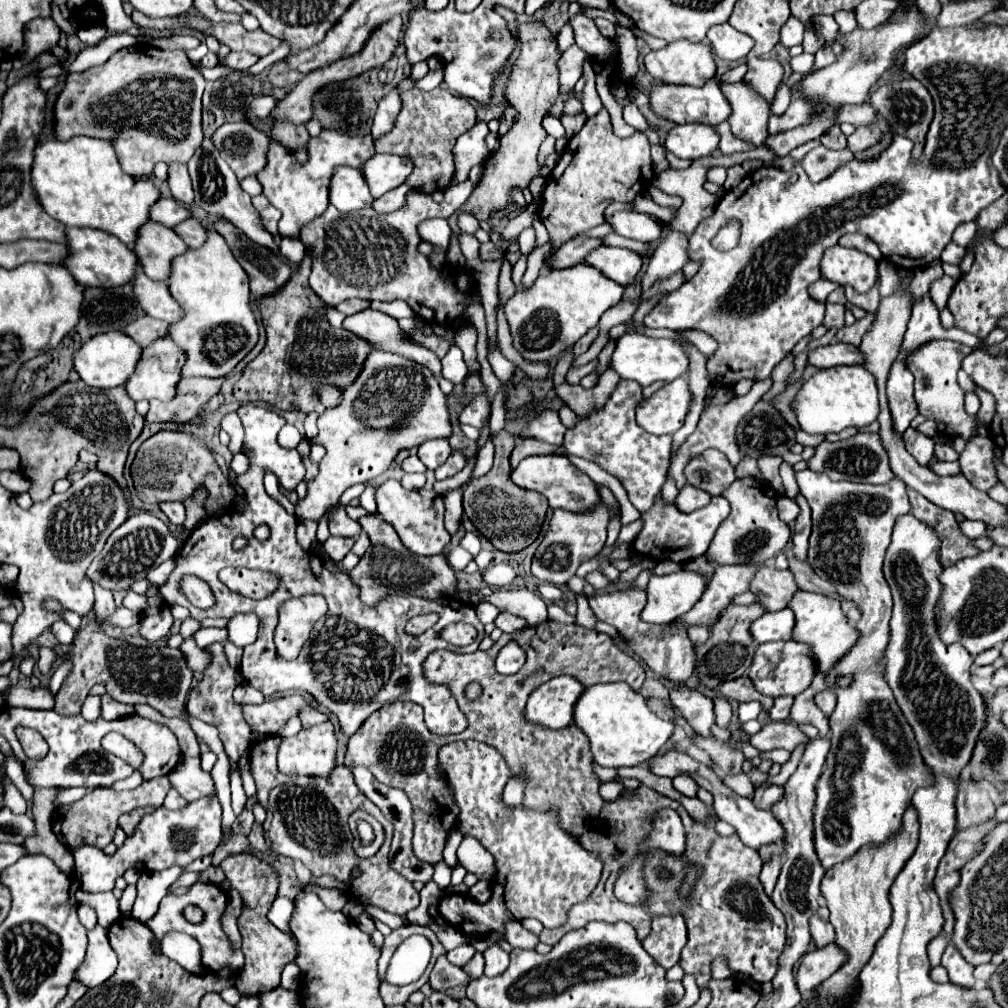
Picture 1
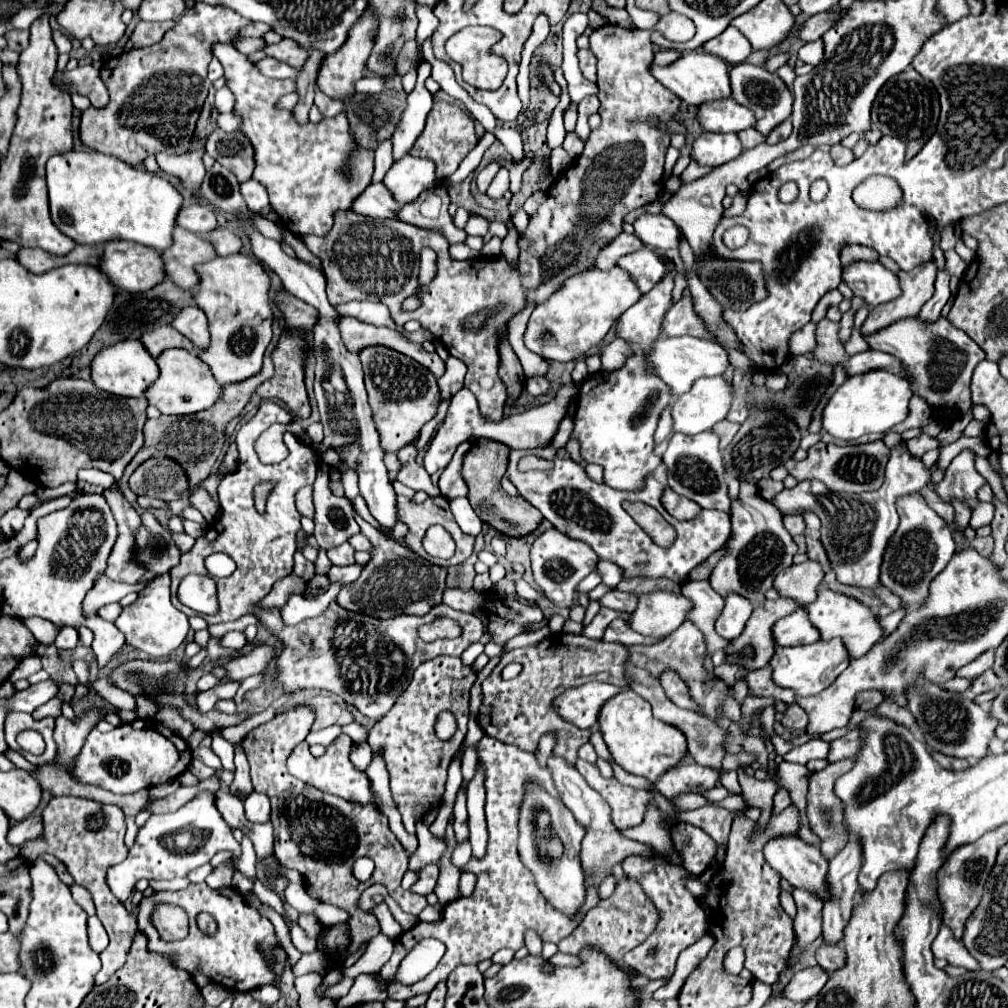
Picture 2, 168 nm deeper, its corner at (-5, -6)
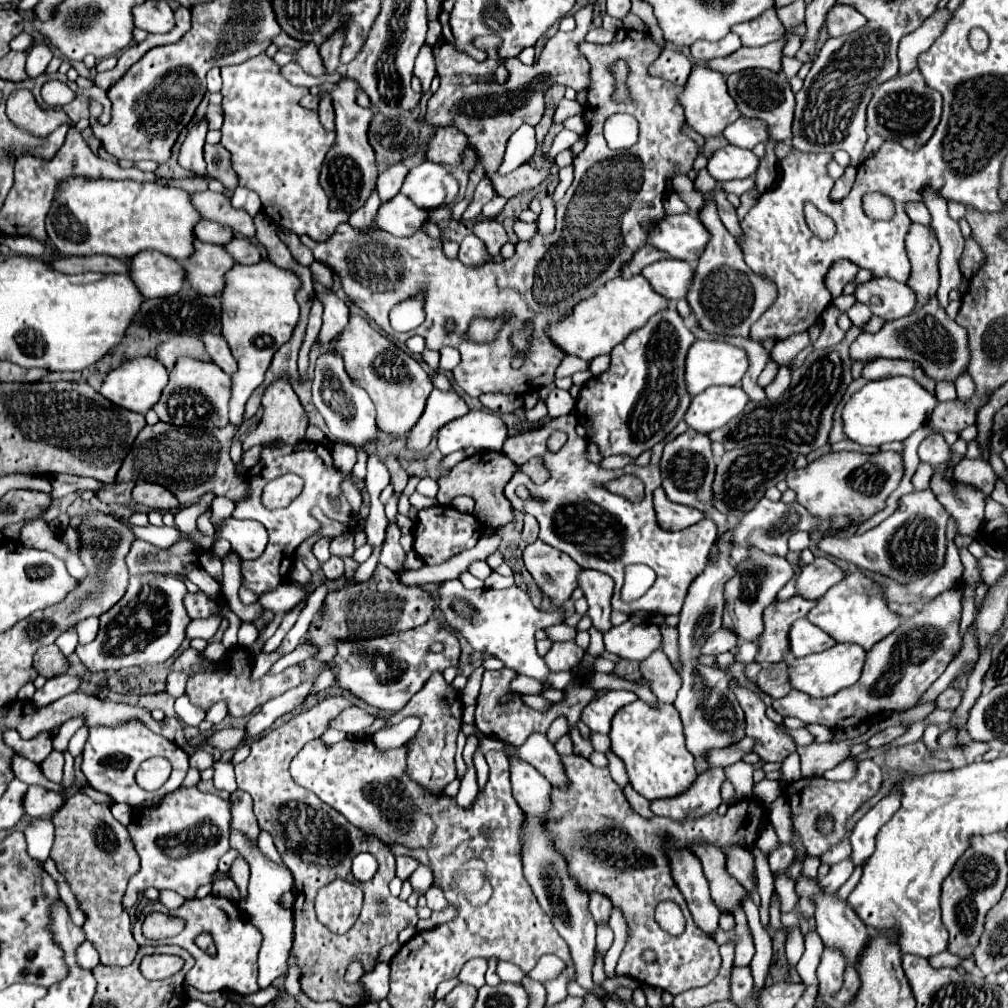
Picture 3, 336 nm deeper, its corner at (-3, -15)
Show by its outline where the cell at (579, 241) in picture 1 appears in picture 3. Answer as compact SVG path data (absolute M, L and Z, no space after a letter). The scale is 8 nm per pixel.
M647 243L635 253L635 259L631 259L631 263L627 263L627 267L623 267L623 277L629 279L633 275L639 275L647 265L651 265L659 259L665 259L665 257L667 257L665 251L659 251L651 243Z

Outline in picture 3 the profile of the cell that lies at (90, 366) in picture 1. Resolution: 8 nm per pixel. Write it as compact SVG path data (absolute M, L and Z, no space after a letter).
M143 357L143 359L133 359L133 361L127 361L125 365L113 369L103 387L101 387L101 393L115 405L123 407L123 409L129 409L129 411L135 411L135 413L147 413L161 397L161 391L163 387L167 385L169 381L169 375L167 375L167 369L163 367L163 363L159 363L157 359L153 357Z

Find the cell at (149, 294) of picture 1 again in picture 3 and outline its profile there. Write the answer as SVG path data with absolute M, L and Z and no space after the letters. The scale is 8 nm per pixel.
M201 335L205 347L207 347L207 353L211 355L211 359L227 373L227 375L233 375L237 371L237 361L235 357L231 355L231 349L227 345L227 341L221 337L221 335Z

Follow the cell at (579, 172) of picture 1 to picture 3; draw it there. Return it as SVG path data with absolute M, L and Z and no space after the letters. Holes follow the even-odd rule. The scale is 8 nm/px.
M621 29L609 45L581 41L579 51L591 63L587 107L583 111L589 143L573 159L575 179L565 197L557 203L557 227L549 237L537 233L531 241L519 241L517 253L511 259L473 269L457 259L447 259L441 251L441 243L427 237L423 231L401 239L387 231L355 231L349 223L339 223L327 241L313 241L311 237L301 235L301 243L313 249L315 261L331 265L341 275L349 299L397 341L405 341L409 333L395 333L389 327L389 311L395 303L425 289L423 331L413 333L425 337L427 349L439 351L445 345L459 349L461 363L453 375L455 383L471 397L489 391L525 395L527 391L545 387L555 379L555 369L565 359L565 353L549 339L547 327L563 321L579 301L595 295L597 287L621 277L621 269L633 253L647 243L649 231L665 217L663 197L667 179L693 169L697 147L679 131L685 123L683 107L679 105L679 93L683 87L649 75L649 65L659 57L659 47L651 41L649 33ZM615 59L627 59L631 67L629 87L633 103L611 101L613 83L607 67ZM613 113L629 113L639 121L639 143L629 151L611 151L607 147L603 123ZM643 221L649 221L649 229ZM535 273L537 297L533 299ZM501 315L509 315L509 319L499 329L497 339L485 343L485 347L467 341L465 335L471 319L495 319ZM447 319L455 319L457 323L453 335L443 333ZM523 319L535 319L535 351L527 355L523 367L515 369L511 367L507 335L511 335Z

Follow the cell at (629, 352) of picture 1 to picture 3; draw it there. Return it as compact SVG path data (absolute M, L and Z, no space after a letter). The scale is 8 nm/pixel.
M711 339L711 341L695 341L687 353L687 389L691 395L697 395L699 391L705 391L711 385L739 385L743 375L749 369L747 353L741 347L735 347L723 339Z

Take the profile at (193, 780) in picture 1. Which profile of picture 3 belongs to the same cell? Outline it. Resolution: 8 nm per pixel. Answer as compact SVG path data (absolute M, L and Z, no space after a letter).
M231 831L231 847L235 847L251 867L249 895L243 903L239 903L239 911L263 935L263 945L261 945L261 951L259 951L259 985L261 985L261 989L265 989L277 977L285 977L287 969L289 969L287 961L289 961L291 939L293 939L293 913L283 909L277 901L283 893L293 889L293 879L291 879L291 873L287 869L283 869L283 867L275 865L273 861L269 861L259 851L259 847L247 843L247 839L243 839L243 835L239 835L237 831Z

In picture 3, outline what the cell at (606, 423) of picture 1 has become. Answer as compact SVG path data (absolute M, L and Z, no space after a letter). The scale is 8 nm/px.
M677 309L661 311L611 351L611 367L603 375L585 383L577 399L577 419L605 457L615 453L639 457L663 441L685 417L691 405L685 385L685 357L693 341L695 335L685 327Z

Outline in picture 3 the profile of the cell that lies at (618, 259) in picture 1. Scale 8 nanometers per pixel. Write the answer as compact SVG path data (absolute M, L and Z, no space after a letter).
M661 259L659 263L645 267L643 275L651 287L655 287L655 291L663 293L671 301L677 301L689 291L689 285L693 281L693 267L687 261Z

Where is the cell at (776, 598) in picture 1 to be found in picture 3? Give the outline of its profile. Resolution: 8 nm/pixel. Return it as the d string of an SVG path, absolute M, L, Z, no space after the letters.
M817 557L811 565L807 565L797 583L797 593L807 599L821 599L833 585L837 585L845 577L843 569L827 557Z

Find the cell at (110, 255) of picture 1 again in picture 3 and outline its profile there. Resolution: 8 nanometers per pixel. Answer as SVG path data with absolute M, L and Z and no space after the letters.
M143 251L135 255L129 267L129 277L145 299L177 295L183 289L185 269L169 255L159 251Z

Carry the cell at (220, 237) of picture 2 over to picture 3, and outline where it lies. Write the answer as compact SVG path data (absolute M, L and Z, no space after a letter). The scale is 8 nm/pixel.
M233 239L231 243L227 243L227 251L231 251L237 263L243 263L243 265L259 263L263 259L261 249L251 239Z

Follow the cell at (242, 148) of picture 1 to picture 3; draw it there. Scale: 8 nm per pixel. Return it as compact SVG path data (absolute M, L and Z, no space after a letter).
M205 145L205 161L207 161L207 175L221 181L227 189L237 187L237 175L231 167L231 159L227 149L221 145Z

